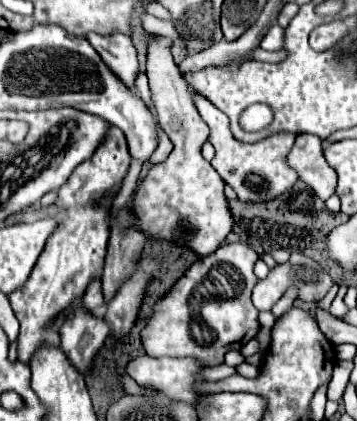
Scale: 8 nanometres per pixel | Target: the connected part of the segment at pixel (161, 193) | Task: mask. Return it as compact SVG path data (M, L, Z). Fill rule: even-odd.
M156 37L156 41L150 43L148 47L148 65L146 65L146 75L150 79L150 91L152 91L152 101L160 119L160 127L168 133L168 137L174 143L172 153L168 155L166 161L154 165L146 179L142 179L138 183L138 203L134 203L134 207L138 207L138 215L142 215L142 223L146 223L146 227L150 227L150 235L154 237L162 237L168 241L174 241L176 245L188 245L192 251L196 251L200 257L206 257L210 253L214 253L220 243L226 239L226 235L232 229L232 215L228 211L228 201L224 197L224 181L222 177L216 173L216 169L204 161L204 157L200 155L202 145L208 139L208 127L202 121L202 117L198 115L194 101L190 99L190 91L188 91L188 83L182 77L178 65L174 65L172 55L170 55L170 47L172 41L168 37Z

